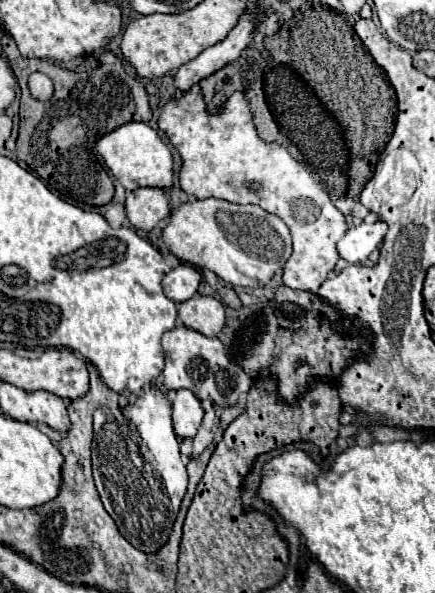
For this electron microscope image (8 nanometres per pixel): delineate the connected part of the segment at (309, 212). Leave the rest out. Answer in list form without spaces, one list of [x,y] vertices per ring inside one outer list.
[[[195,84],[187,92],[183,92],[179,98],[173,96],[163,104],[161,116],[159,116],[159,128],[165,132],[165,136],[169,138],[169,142],[173,144],[173,148],[179,152],[183,160],[181,172],[179,172],[179,184],[183,192],[199,200],[213,196],[213,198],[223,198],[233,204],[257,204],[263,210],[279,216],[287,224],[293,236],[293,254],[283,266],[283,284],[293,290],[317,292],[319,286],[327,280],[329,272],[333,272],[339,260],[337,242],[347,232],[347,220],[335,208],[329,194],[317,186],[317,182],[311,178],[311,174],[301,162],[297,162],[279,142],[265,142],[263,138],[259,138],[245,94],[235,92],[217,112],[209,112],[203,100],[201,86]]]

